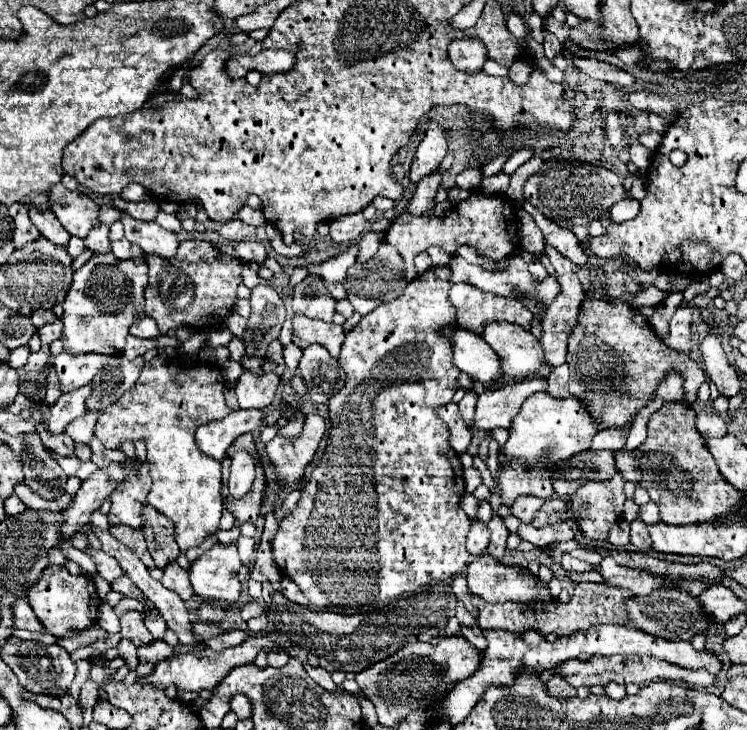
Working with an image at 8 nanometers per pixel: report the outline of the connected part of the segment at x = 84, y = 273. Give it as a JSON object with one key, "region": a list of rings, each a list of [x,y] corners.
{"region":[[[94,254],[88,262],[74,272],[72,286],[62,302],[62,342],[68,354],[108,354],[116,356],[126,346],[128,328],[144,316],[144,290],[148,286],[146,258],[116,260],[112,254]]]}

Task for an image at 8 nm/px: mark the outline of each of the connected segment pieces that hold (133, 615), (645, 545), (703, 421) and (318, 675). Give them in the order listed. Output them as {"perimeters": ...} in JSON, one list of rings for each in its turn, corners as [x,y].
{"perimeters":[[[[128,612],[128,616],[120,616],[120,636],[132,640],[136,646],[152,644],[150,632],[144,626],[144,614],[142,612]]],[[[640,516],[632,522],[632,536],[630,536],[630,544],[634,546],[634,550],[638,550],[638,552],[646,552],[646,550],[654,550],[654,546],[652,546],[652,540],[650,540],[650,536],[648,536],[648,532],[646,532],[646,526],[644,526],[644,522],[640,520]]],[[[702,410],[698,412],[696,416],[696,426],[698,426],[698,432],[708,440],[708,438],[714,438],[714,436],[724,436],[726,434],[726,422],[716,414],[716,412],[710,412],[710,410]]],[[[304,664],[304,668],[306,668],[306,672],[308,672],[308,676],[310,678],[314,678],[314,682],[318,684],[318,686],[322,686],[322,688],[326,688],[326,690],[334,690],[334,692],[342,692],[342,688],[340,686],[336,686],[334,682],[332,682],[332,676],[324,670],[324,668],[312,668],[312,666],[308,666],[308,664]]]]}

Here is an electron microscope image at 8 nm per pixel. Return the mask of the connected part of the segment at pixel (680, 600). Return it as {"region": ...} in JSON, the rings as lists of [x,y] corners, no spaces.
{"region":[[[662,590],[654,592],[646,598],[634,598],[630,602],[630,618],[632,626],[640,628],[652,636],[660,636],[666,640],[692,640],[692,636],[700,630],[706,630],[710,626],[708,618],[704,618],[698,602],[694,602],[692,596],[684,596],[678,590]]]}

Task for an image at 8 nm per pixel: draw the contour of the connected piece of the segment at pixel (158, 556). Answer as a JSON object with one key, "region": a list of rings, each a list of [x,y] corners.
{"region":[[[146,506],[144,510],[144,526],[142,526],[148,542],[148,550],[160,570],[164,570],[170,562],[174,562],[180,554],[180,548],[174,538],[174,522],[170,522],[164,514]]]}

